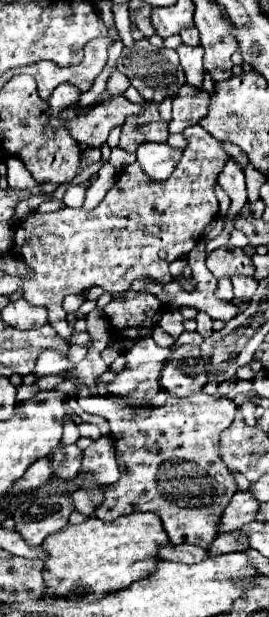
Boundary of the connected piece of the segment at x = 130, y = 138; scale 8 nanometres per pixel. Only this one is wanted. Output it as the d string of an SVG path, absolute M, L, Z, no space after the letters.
M142 102L142 112L122 124L118 148L134 152L142 142L166 142L168 126L158 112L158 102Z

